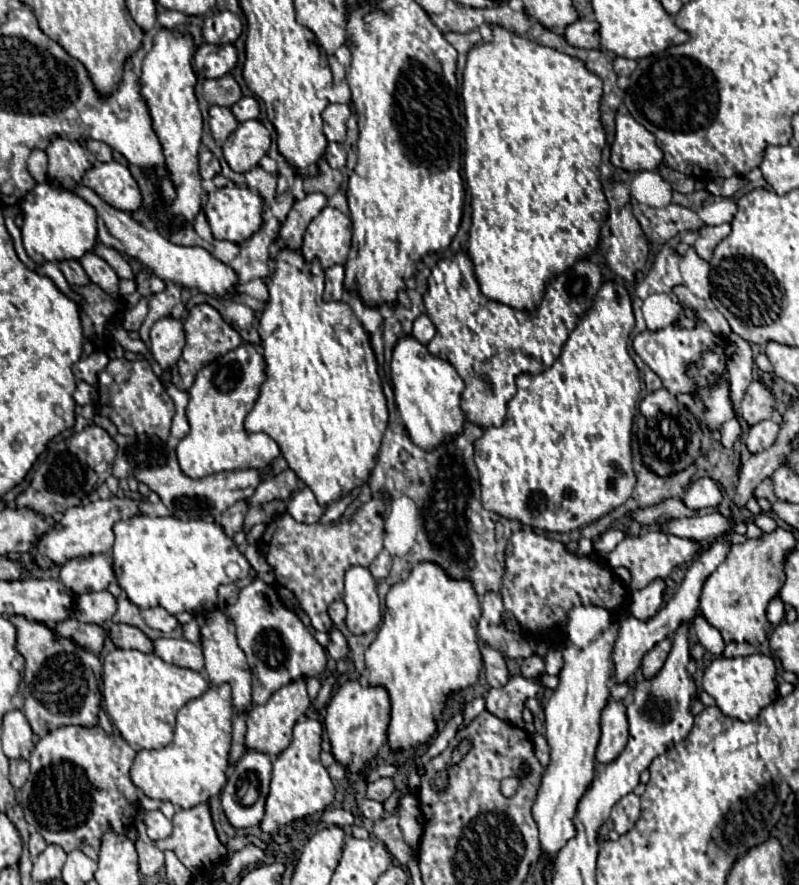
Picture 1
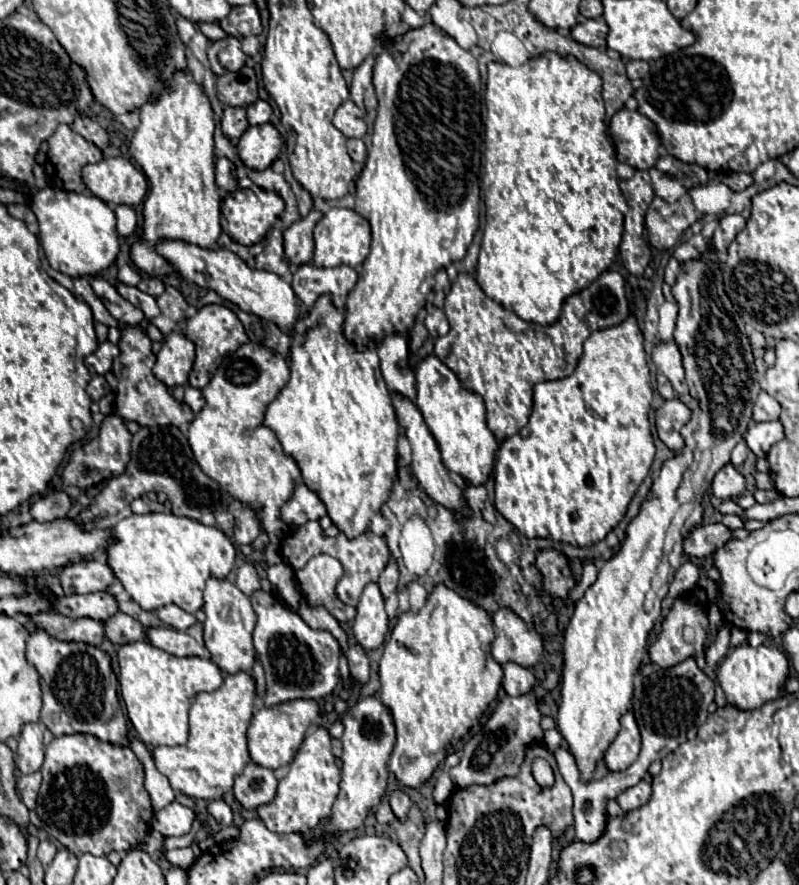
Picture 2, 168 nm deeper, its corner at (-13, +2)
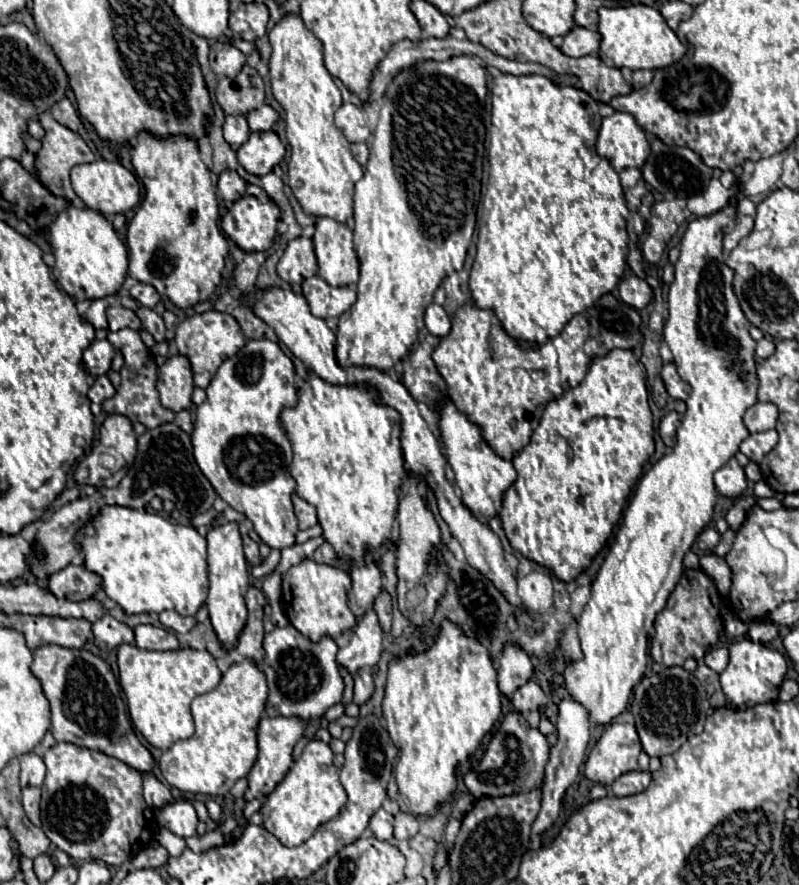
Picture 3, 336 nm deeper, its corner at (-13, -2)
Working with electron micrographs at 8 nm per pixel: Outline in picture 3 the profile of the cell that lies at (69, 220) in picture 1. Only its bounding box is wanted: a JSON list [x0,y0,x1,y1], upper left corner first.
[47,205,127,299]

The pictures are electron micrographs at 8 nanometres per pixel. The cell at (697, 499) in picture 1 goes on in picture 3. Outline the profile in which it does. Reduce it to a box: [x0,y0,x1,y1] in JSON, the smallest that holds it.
[715,459,747,499]

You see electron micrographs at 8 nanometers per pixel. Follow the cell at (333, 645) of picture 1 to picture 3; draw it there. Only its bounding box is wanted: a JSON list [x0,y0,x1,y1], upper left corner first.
[353,669,373,705]

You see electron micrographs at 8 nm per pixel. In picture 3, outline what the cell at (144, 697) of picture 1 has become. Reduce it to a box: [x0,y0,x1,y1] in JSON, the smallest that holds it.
[119,645,221,749]

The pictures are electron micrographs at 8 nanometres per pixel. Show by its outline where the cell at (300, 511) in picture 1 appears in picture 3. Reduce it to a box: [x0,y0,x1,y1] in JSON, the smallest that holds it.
[293,493,317,529]

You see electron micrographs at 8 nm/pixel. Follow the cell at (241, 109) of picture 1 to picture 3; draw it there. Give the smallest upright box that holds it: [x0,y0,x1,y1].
[247,105,277,131]

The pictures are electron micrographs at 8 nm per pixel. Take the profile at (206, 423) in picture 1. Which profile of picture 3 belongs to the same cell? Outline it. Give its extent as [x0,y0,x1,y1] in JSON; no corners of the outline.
[193,339,297,549]

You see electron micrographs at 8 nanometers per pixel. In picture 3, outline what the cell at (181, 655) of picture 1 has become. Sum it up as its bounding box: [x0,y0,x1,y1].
[135,625,183,651]

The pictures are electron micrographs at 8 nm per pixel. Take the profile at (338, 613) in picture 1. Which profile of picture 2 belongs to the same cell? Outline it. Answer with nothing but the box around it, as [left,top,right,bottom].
[295,555,355,621]

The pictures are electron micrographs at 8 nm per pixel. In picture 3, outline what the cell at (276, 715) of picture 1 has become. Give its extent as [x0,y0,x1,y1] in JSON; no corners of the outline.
[245,717,307,799]

